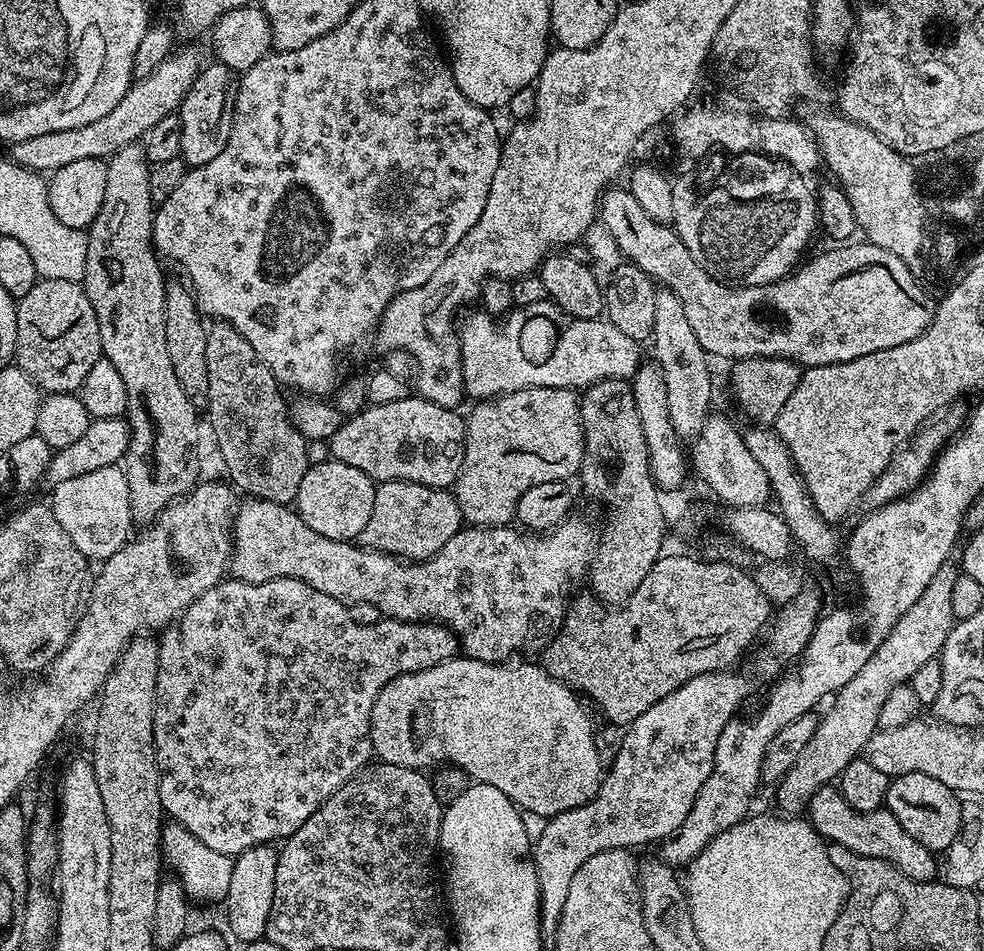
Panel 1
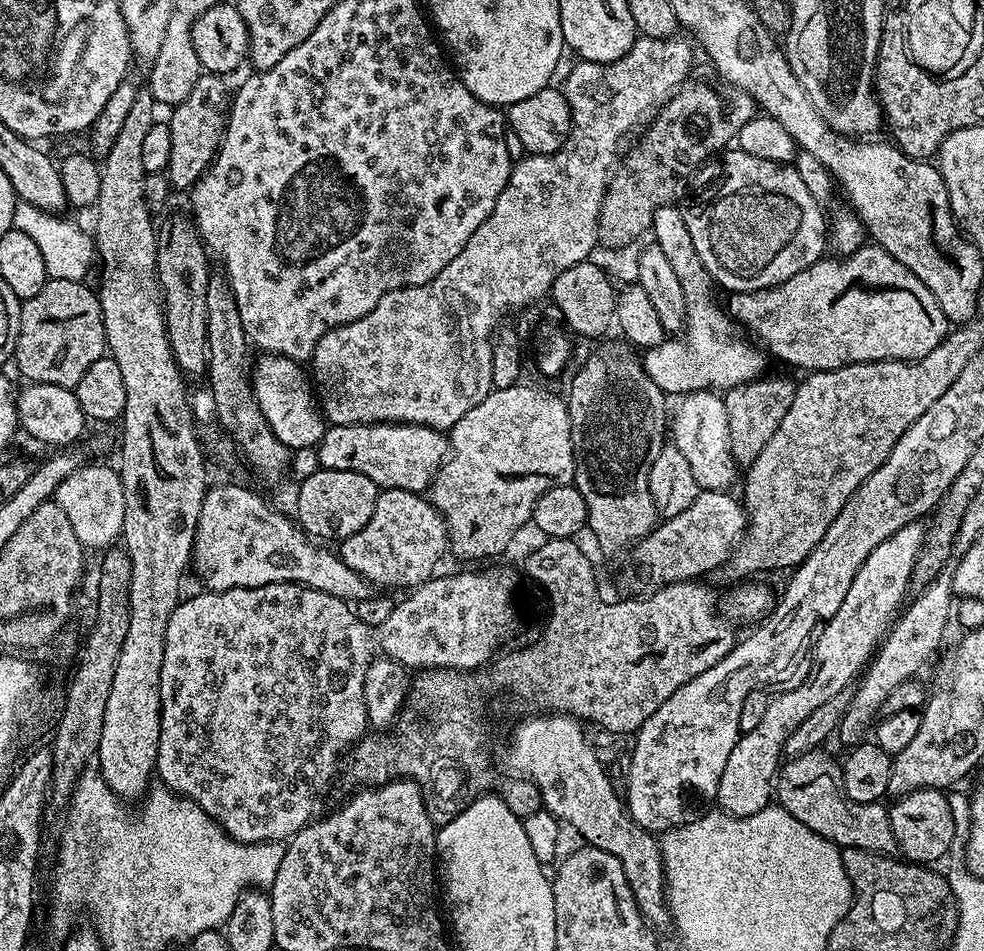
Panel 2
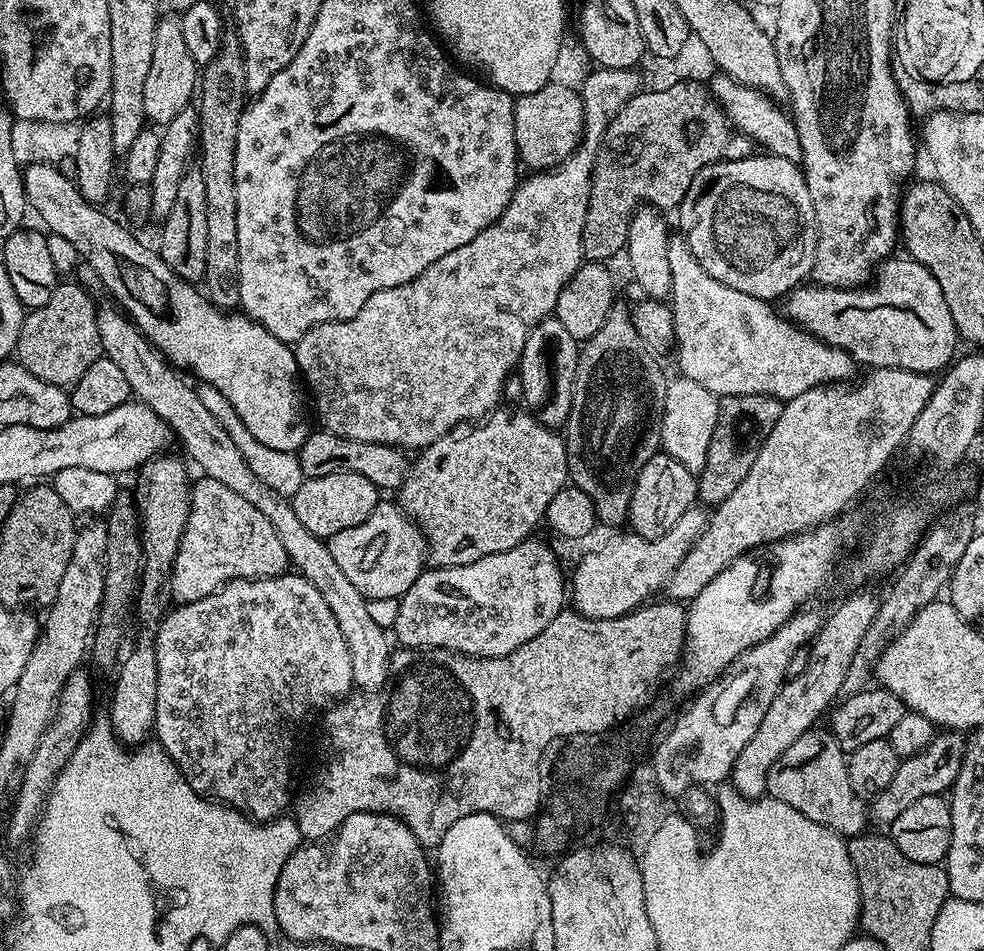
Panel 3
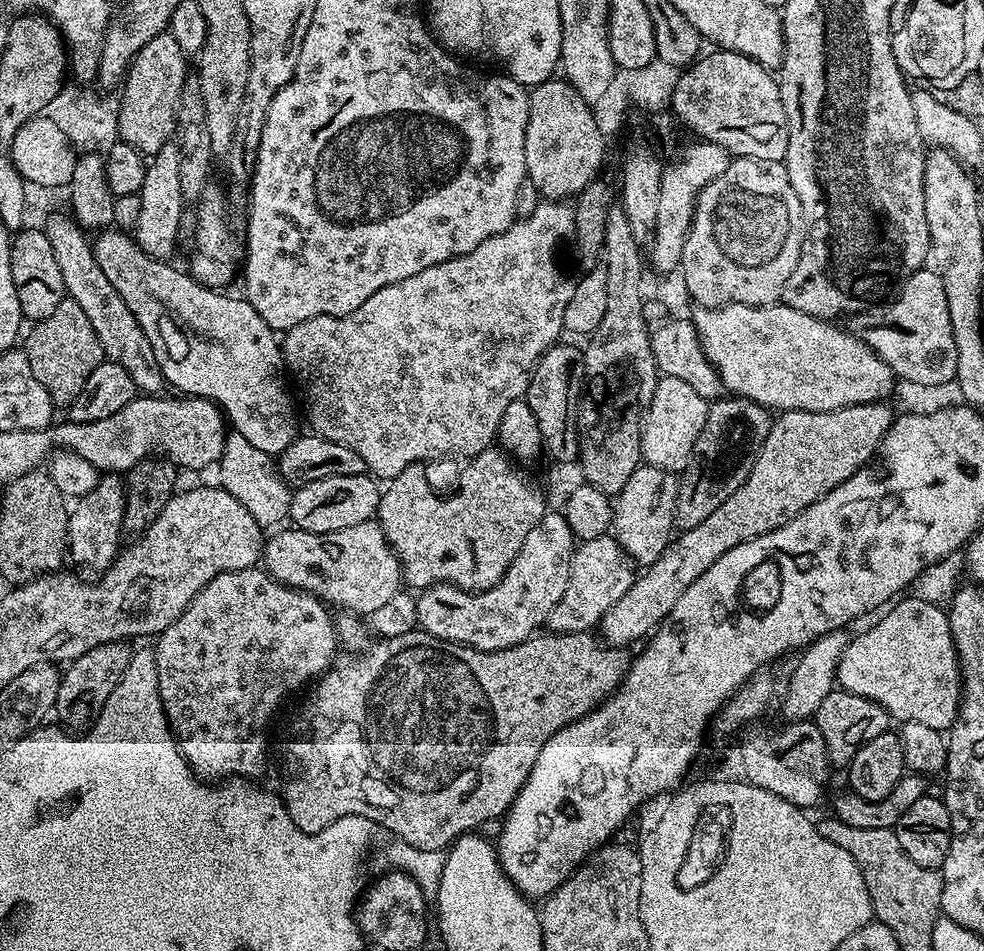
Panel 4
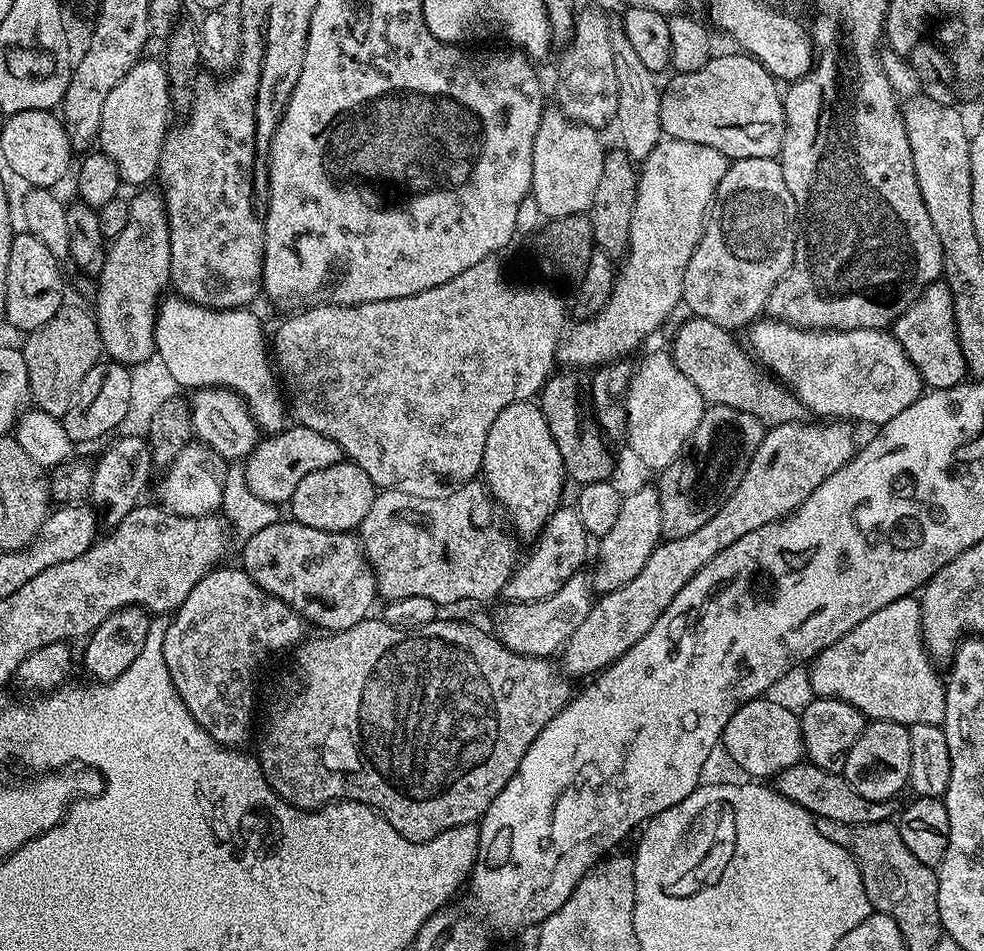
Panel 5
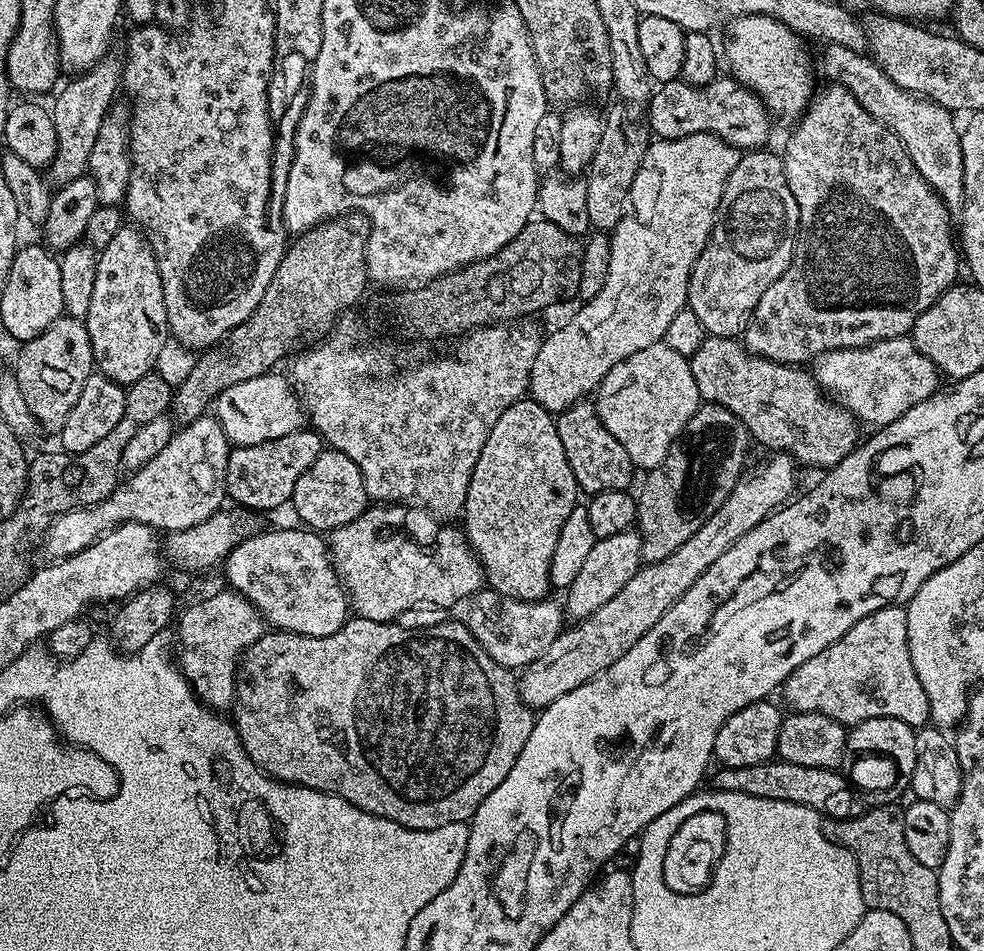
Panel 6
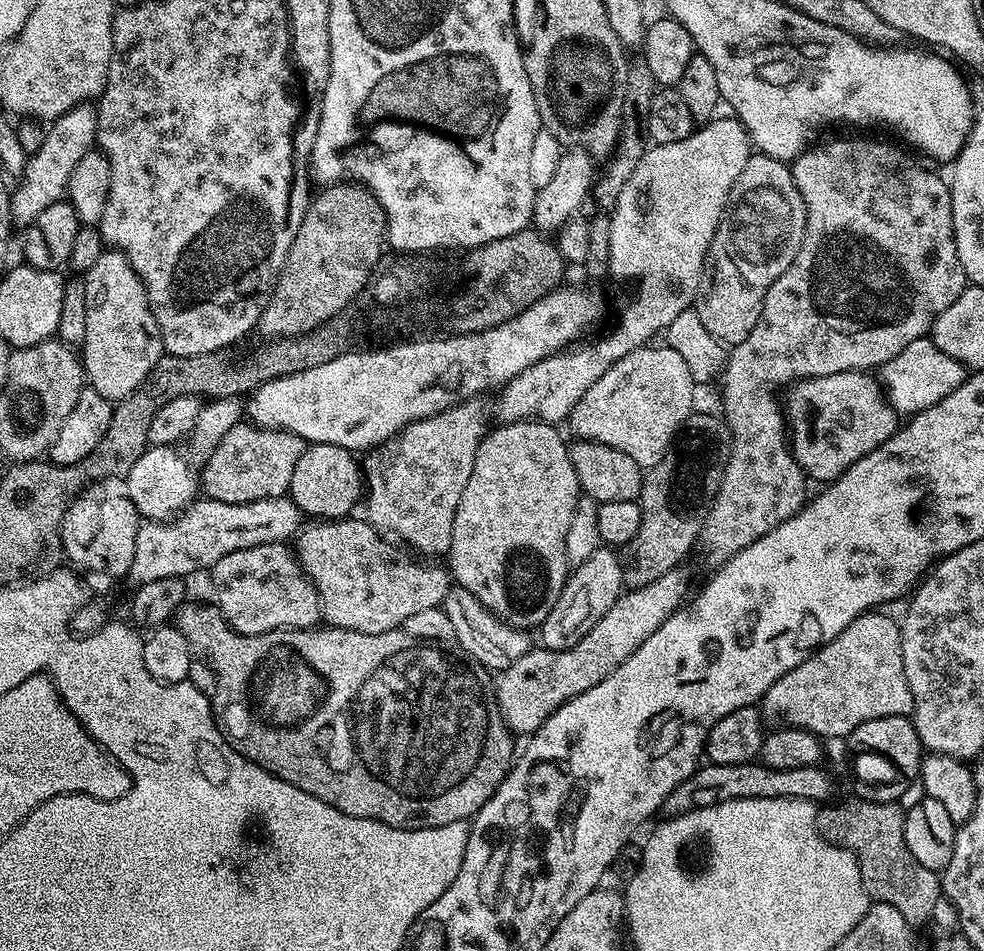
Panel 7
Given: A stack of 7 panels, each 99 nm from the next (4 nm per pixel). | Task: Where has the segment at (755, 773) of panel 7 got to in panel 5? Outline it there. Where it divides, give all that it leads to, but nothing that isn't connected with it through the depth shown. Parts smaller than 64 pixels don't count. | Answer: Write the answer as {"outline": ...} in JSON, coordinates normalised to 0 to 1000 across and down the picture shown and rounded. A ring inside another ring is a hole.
{"outline":[[[814,801],[807,805],[799,805],[787,818],[787,828],[795,839],[803,839],[811,848],[815,848],[824,858],[835,862],[847,862],[857,866],[883,866],[907,862],[907,841],[885,841],[876,839],[872,831],[866,828],[866,821],[858,819],[852,812],[840,812],[824,801]]]}

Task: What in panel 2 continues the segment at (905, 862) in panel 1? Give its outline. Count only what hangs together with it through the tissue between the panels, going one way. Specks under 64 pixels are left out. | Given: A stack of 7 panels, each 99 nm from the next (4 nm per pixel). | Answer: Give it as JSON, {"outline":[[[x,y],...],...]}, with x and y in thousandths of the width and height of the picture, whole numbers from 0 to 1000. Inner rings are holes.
{"outline":[[[828,789],[802,798],[792,809],[787,821],[787,837],[792,849],[807,856],[815,869],[823,869],[827,877],[835,877],[835,881],[848,885],[855,893],[871,892],[895,898],[912,895],[909,873],[902,859],[903,851],[897,850],[899,846],[894,843],[877,845],[863,839],[856,822],[855,800],[840,795],[837,789]]]}

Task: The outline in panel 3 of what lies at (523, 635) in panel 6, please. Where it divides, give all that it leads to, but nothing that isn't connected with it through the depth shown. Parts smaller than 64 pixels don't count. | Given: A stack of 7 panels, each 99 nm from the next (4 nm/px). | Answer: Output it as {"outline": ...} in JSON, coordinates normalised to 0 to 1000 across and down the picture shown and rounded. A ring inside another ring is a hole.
{"outline":[[[704,532],[689,545],[689,549],[685,549],[685,553],[681,553],[681,557],[677,557],[677,562],[673,562],[673,566],[658,568],[641,557],[620,565],[615,572],[596,581],[589,594],[579,601],[580,638],[605,652],[623,652],[645,644],[655,633],[662,632],[670,618],[672,621],[678,615],[693,587],[697,587],[701,574],[720,554],[721,546],[721,539],[714,533]]]}

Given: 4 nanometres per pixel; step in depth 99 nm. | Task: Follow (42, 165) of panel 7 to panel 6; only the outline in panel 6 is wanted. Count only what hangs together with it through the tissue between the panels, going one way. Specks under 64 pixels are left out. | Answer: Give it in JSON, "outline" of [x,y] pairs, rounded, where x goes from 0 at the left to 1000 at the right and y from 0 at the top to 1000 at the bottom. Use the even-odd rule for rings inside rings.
{"outline":[[[106,59],[90,76],[74,79],[70,83],[73,85],[56,98],[57,106],[51,109],[55,135],[58,137],[58,162],[51,174],[51,189],[54,195],[69,193],[89,181],[91,158],[96,158],[96,149],[100,149],[100,137],[115,113],[114,104],[117,103],[118,96],[121,98],[124,93],[124,67],[116,59]]]}

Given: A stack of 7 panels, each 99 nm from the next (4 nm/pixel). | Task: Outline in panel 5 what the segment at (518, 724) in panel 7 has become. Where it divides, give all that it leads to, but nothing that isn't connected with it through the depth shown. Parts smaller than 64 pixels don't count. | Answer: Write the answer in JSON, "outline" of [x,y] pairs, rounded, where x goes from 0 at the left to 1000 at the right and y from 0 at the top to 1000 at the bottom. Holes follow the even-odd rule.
{"outline":[[[810,444],[808,446],[791,446],[777,453],[770,473],[766,473],[766,482],[754,498],[754,507],[750,507],[750,515],[738,524],[738,528],[717,549],[717,553],[709,553],[705,562],[697,562],[697,566],[675,568],[668,572],[665,583],[657,587],[657,595],[636,612],[636,616],[628,616],[628,620],[615,623],[603,634],[600,646],[583,667],[574,675],[571,682],[573,698],[571,702],[578,712],[609,709],[618,699],[623,698],[652,667],[669,654],[669,650],[685,633],[689,620],[717,595],[738,574],[746,574],[750,566],[758,566],[762,557],[774,557],[788,547],[801,543],[848,494],[856,494],[860,486],[864,486],[872,474],[870,458],[866,455],[867,447],[862,444]]]}

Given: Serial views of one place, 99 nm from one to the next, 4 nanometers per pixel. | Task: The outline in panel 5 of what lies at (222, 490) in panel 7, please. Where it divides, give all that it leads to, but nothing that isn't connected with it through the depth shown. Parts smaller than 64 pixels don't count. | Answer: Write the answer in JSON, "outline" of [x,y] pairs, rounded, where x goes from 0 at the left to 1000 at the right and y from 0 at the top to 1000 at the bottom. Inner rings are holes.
{"outline":[[[293,448],[288,454],[269,457],[251,477],[246,489],[255,518],[269,528],[289,532],[296,527],[299,515],[303,515],[303,507],[307,507],[311,498],[319,498],[319,494],[339,490],[350,483],[350,474],[343,465],[339,465],[339,461],[331,461],[314,450]]]}

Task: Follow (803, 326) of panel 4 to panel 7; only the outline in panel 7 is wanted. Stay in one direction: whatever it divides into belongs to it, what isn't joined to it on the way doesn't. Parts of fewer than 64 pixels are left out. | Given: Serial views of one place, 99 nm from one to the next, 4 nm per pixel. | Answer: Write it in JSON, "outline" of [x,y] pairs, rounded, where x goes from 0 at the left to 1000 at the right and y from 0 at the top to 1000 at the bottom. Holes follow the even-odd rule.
{"outline":[[[943,353],[933,355],[913,372],[913,376],[904,376],[893,388],[892,399],[898,409],[898,415],[912,435],[930,435],[957,423],[961,414],[970,414],[974,406],[982,397],[982,388],[965,372],[957,372],[953,364]]]}

